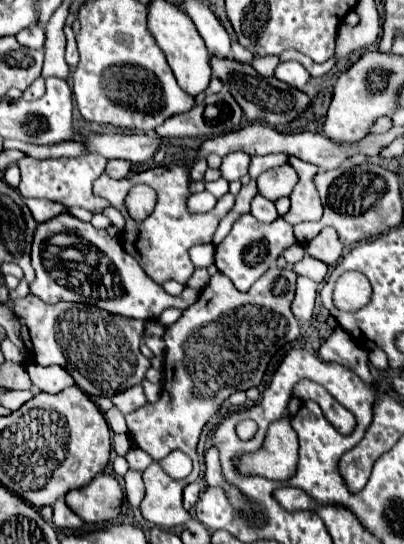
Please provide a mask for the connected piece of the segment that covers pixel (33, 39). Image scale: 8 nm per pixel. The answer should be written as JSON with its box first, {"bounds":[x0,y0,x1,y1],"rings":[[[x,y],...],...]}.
{"bounds":[17,26,45,48],"rings":[[[29,26],[17,34],[17,42],[27,48],[43,48],[45,32],[41,26]]]}

